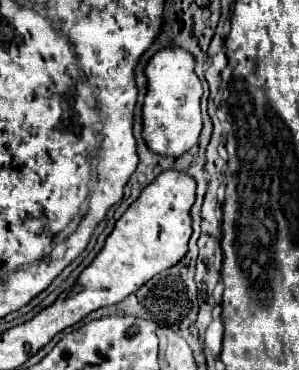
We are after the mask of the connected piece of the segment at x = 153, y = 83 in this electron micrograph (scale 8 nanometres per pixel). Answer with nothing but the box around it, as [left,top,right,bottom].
[142,46,202,158]

